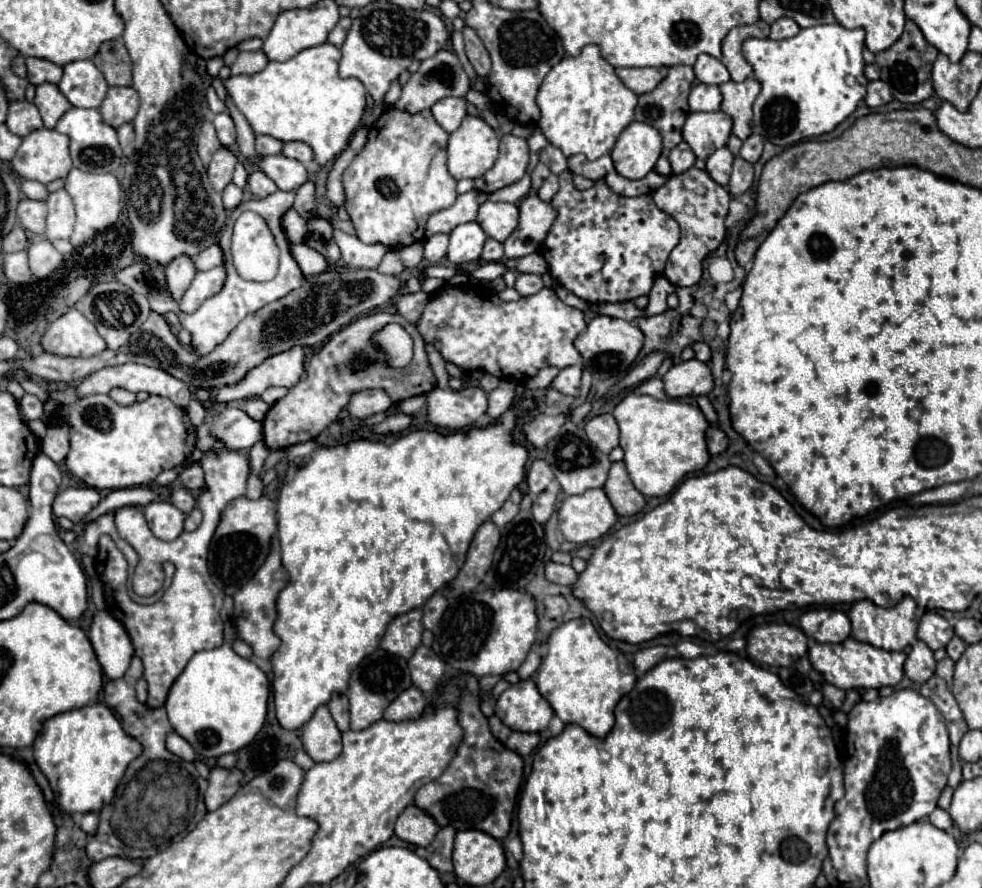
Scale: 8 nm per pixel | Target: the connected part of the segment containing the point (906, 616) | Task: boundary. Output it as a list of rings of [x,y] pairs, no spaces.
[[[905,597],[901,603],[897,603],[891,609],[885,607],[877,607],[871,601],[857,601],[853,603],[851,611],[849,611],[849,619],[851,619],[851,637],[863,643],[869,643],[873,647],[881,647],[885,651],[903,651],[907,645],[913,645],[917,641],[915,633],[917,633],[917,605],[911,597]]]

